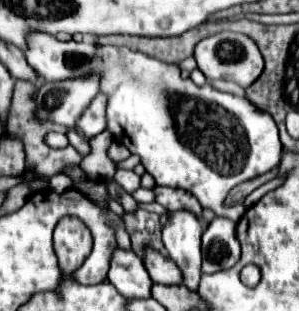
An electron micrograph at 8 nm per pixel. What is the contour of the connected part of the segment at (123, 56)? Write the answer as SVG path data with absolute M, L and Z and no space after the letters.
M33 33L29 37L29 47L25 51L29 65L45 81L63 81L63 79L81 79L99 75L99 91L107 95L107 131L121 141L131 153L141 157L147 173L153 175L155 183L161 187L181 187L191 191L203 207L215 211L217 217L229 217L239 221L245 209L225 207L227 193L243 181L249 181L257 175L263 175L281 163L283 147L279 141L279 131L271 115L259 111L245 97L223 93L211 85L197 87L191 79L183 79L177 65L163 63L129 47L113 45L93 45L93 43L67 43L57 41L45 33Z

